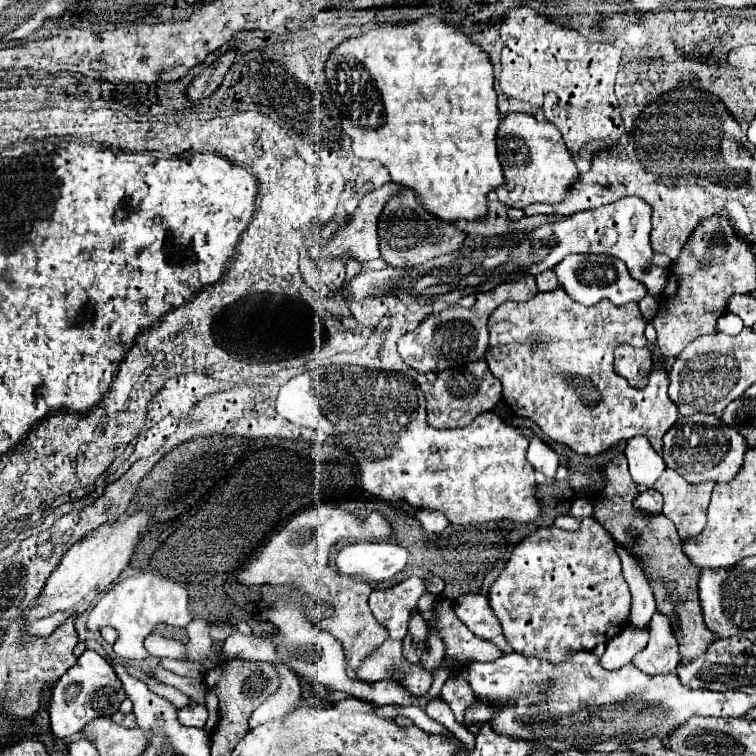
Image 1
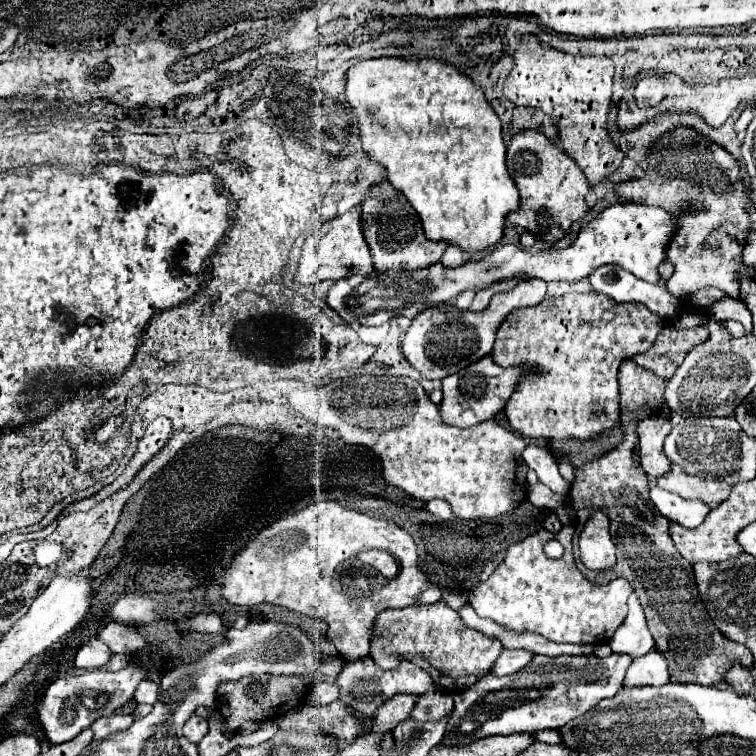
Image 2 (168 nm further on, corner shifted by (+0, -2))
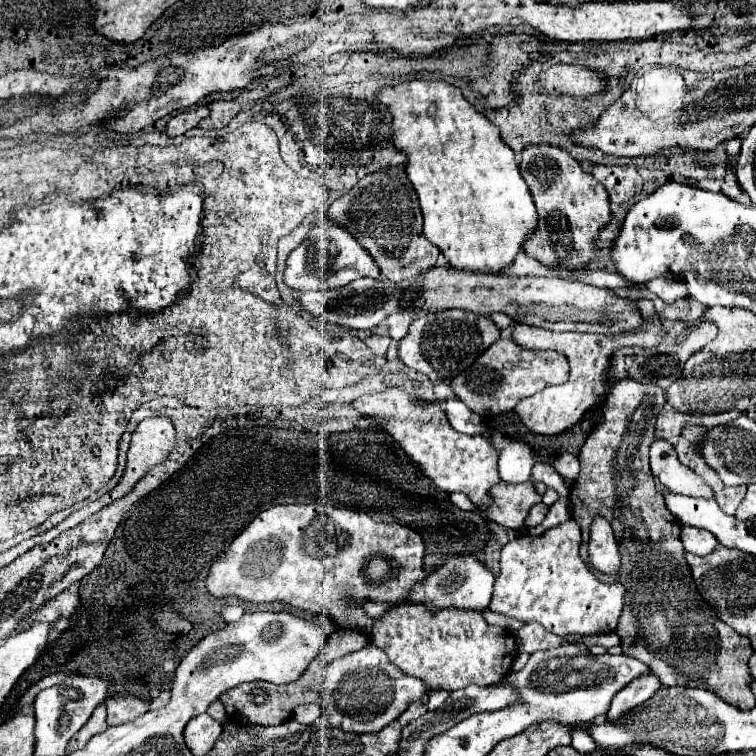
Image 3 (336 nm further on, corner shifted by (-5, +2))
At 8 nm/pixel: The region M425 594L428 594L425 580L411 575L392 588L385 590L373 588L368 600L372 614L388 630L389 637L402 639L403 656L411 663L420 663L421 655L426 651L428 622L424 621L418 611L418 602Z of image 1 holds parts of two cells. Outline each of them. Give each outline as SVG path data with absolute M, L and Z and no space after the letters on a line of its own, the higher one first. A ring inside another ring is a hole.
M411 575L392 588L373 588L368 604L376 620L388 630L389 637L405 639L409 619L425 594L428 594L425 580Z
M418 609L413 610L407 635L402 639L403 656L408 662L420 663L421 655L426 651L428 633L428 622L424 621Z

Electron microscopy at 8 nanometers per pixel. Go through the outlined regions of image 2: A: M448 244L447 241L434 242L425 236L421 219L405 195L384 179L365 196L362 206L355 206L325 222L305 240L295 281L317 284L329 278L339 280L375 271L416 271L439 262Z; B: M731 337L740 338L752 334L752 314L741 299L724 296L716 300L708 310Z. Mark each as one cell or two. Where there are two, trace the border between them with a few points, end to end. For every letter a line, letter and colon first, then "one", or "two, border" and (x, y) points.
A: two, border (362, 206), (362, 231), (376, 270)
B: two, border (720, 321), (729, 318), (735, 319), (741, 324), (746, 334)

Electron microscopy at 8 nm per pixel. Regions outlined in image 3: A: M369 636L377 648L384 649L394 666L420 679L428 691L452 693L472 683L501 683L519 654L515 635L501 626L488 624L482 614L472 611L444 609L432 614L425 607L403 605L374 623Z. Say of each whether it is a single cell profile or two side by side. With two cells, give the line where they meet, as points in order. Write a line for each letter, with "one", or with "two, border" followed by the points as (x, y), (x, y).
A: one

